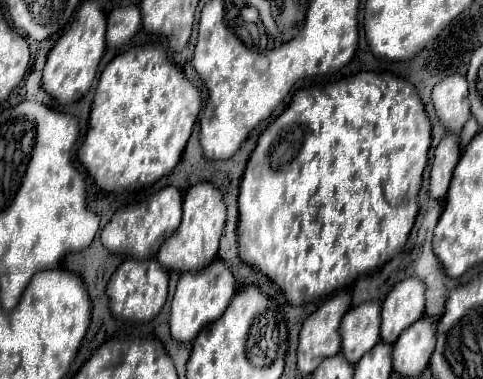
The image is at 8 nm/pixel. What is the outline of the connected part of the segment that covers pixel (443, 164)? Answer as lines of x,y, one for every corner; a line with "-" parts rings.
447,134
441,144
435,150
435,158
431,164
429,172
429,198
433,200
443,200
453,176
453,170
459,162
459,146
457,146
457,136

